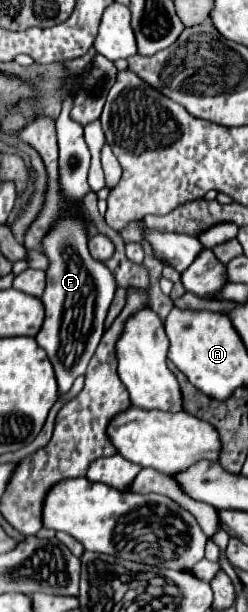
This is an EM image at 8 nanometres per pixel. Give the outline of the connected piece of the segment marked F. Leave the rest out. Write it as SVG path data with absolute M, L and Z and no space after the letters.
M77 217L61 219L43 239L43 249L51 265L47 269L47 289L41 297L45 305L45 321L35 341L47 351L55 369L59 393L67 393L73 381L85 373L89 359L105 333L103 323L117 289L111 271L89 255L87 239L87 223Z

